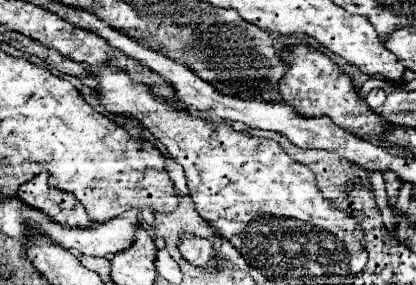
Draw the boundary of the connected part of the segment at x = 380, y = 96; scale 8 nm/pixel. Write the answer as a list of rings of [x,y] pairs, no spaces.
[[[372,89],[372,91],[366,95],[366,103],[368,103],[372,109],[378,109],[384,101],[386,101],[386,91],[384,91],[384,89]]]

